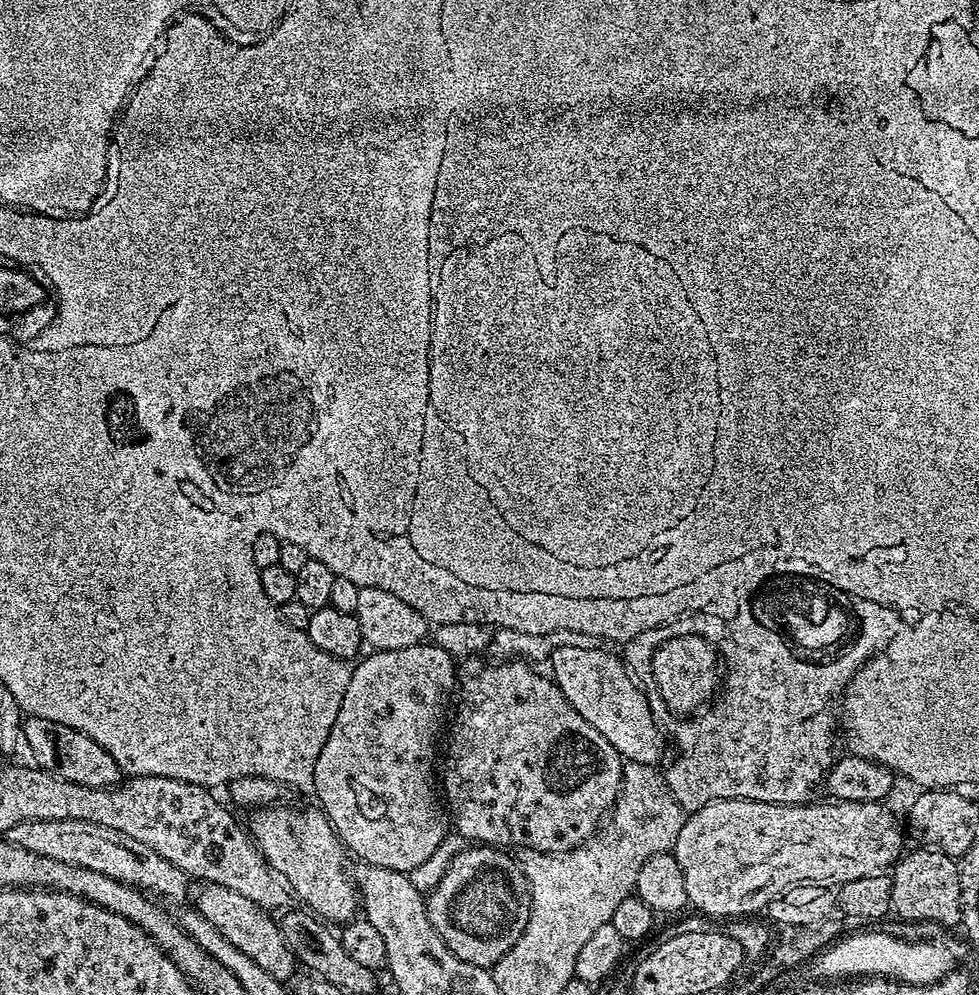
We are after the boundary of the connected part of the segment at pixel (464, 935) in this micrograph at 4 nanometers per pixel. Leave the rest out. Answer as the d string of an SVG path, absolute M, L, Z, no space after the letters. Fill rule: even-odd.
M487 842L477 843L476 848L457 851L448 862L448 868L435 881L436 889L427 897L428 910L433 923L461 956L485 966L495 965L515 944L526 930L532 913L532 880L510 853L507 847L493 846Z

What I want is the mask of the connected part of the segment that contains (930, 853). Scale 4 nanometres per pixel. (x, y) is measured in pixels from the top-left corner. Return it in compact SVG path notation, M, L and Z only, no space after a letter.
M916 848L911 852L911 850L905 851L901 855L900 859L896 861L894 867L891 869L890 875L892 877L892 898L890 901L891 907L896 907L896 912L904 920L933 920L934 923L938 924L936 926L948 926L944 924L956 924L959 925L962 920L962 893L960 891L960 869L958 867L957 861L951 860L949 853L947 851L941 850L939 852L936 848Z

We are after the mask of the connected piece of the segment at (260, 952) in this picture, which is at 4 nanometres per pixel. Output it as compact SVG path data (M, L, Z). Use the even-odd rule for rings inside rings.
M208 882L203 885L200 892L198 906L204 916L210 918L215 926L228 940L234 942L243 953L258 962L263 969L268 969L280 979L287 979L296 968L296 960L284 941L285 929L271 920L269 913L260 905L255 904L233 888L224 884Z

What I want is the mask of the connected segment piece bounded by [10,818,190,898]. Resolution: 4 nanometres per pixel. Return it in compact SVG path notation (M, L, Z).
M26 820L13 826L10 836L15 843L29 848L31 852L37 852L39 856L49 856L60 862L89 868L144 890L153 888L168 898L183 897L185 892L182 884L190 884L190 880L182 880L180 886L174 888L174 864L162 858L150 846L105 824L95 824L92 820Z

